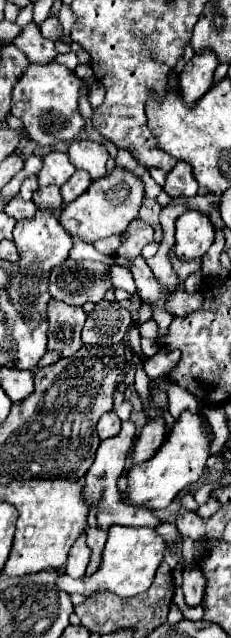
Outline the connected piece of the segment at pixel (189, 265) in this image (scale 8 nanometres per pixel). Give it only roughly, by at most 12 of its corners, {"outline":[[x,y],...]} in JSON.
{"outline":[[170,248],[170,262],[180,284],[194,272],[200,272],[202,258],[184,262]]}

